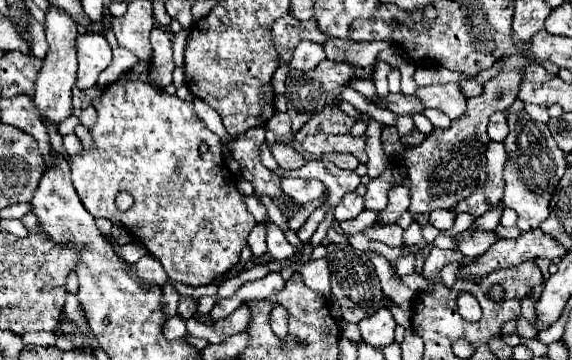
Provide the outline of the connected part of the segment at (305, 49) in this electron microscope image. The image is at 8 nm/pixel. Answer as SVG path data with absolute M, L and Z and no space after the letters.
M302 41L298 43L296 51L294 51L294 67L300 69L300 71L310 71L314 69L322 59L324 59L324 49L320 43L314 43L314 41Z

